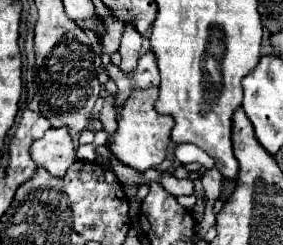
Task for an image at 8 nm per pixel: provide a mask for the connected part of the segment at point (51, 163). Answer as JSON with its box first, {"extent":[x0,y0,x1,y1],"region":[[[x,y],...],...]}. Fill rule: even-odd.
{"extent":[31,128,77,176],"region":[[[49,128],[41,140],[31,144],[31,158],[37,166],[47,168],[53,176],[63,176],[77,160],[69,128]]]}

